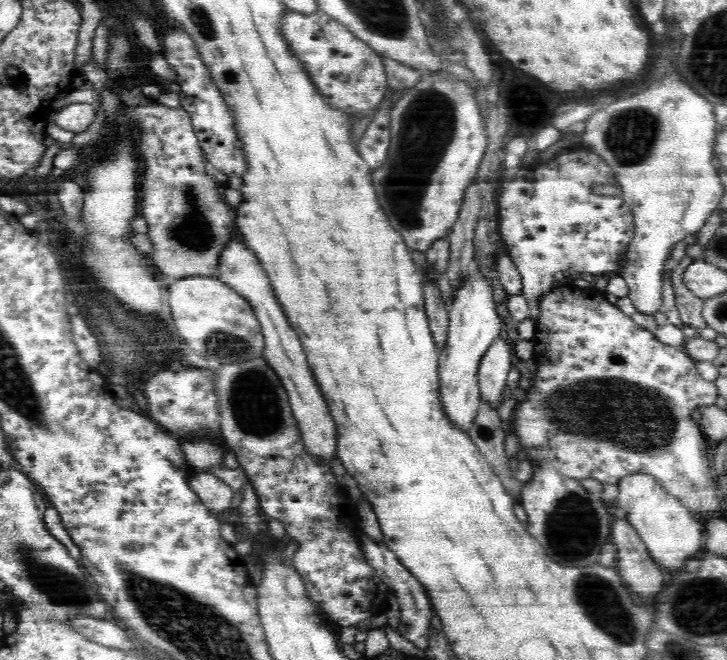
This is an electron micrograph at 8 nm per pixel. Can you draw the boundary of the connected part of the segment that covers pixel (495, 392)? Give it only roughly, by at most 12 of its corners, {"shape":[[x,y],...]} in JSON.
{"shape":[[498,336],[481,358],[481,402],[496,409],[513,366],[512,345]]}

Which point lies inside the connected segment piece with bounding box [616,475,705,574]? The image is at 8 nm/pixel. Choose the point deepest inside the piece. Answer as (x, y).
(669, 532)

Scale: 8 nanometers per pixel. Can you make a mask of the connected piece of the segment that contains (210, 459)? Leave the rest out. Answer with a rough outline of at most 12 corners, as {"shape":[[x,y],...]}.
{"shape":[[206,438],[178,442],[189,467],[214,469],[222,448]]}

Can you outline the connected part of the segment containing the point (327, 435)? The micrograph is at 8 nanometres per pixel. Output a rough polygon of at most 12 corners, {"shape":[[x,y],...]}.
{"shape":[[237,233],[216,278],[256,315],[308,453],[333,466],[336,425],[259,258]]}

